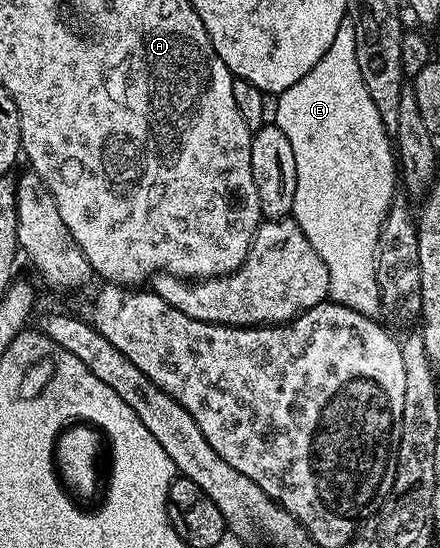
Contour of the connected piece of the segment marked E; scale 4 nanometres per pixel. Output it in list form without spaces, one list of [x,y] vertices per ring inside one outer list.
[[[347,16],[338,28],[338,36],[334,36],[330,48],[326,48],[326,56],[322,56],[298,84],[290,84],[279,97],[278,118],[274,125],[286,132],[286,140],[290,140],[290,148],[294,148],[294,168],[298,168],[291,217],[296,219],[298,228],[302,228],[306,240],[314,244],[314,252],[322,256],[322,264],[326,264],[330,272],[329,299],[346,308],[354,308],[354,312],[362,312],[362,316],[379,319],[376,249],[382,224],[398,193],[398,163],[390,131],[384,127],[378,108],[374,108],[374,100],[370,100],[366,80],[362,80],[358,52],[354,48],[354,24]]]

